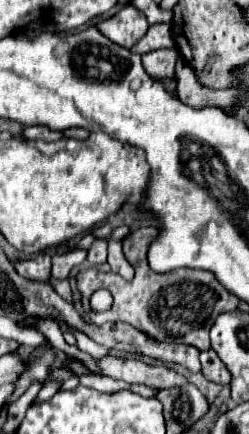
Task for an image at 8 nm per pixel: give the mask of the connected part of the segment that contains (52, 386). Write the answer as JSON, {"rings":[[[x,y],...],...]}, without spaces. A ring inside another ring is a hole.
{"rings":[[[46,379],[46,383],[42,385],[42,389],[40,389],[40,393],[38,393],[38,397],[34,399],[34,403],[38,405],[38,403],[42,403],[42,399],[50,399],[56,391],[60,389],[60,383],[56,383],[56,381],[50,381],[50,379]]]}

